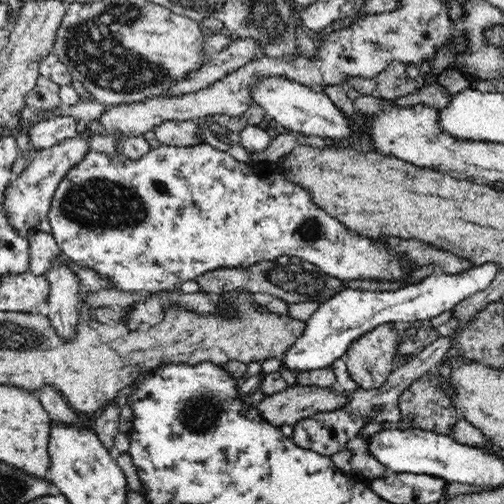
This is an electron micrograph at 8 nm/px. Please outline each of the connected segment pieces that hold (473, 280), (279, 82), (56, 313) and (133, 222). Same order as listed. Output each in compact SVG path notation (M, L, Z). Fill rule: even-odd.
M497 262L473 264L469 270L459 274L434 273L417 284L393 291L367 291L343 288L338 294L323 301L318 310L306 321L300 338L285 352L281 361L290 370L312 370L331 367L332 362L346 354L349 346L366 332L380 325L395 322L428 322L490 286L498 276L502 266Z
M262 77L251 90L253 102L261 106L268 116L280 125L281 130L289 130L306 137L321 139L346 139L350 134L350 121L322 90L304 86L302 83L284 77Z
M62 261L53 264L52 270L46 274L46 278L50 281L50 292L47 297L48 318L54 327L54 333L64 342L73 341L77 337L77 324L79 323L78 306L80 304L80 296L78 290L82 290L77 277L66 267L62 265Z
M163 144L156 150L150 150L140 158L124 157L122 154L106 155L101 151L89 151L83 160L76 164L60 182L58 188L54 192L51 208L49 210L47 220L51 226L51 234L60 245L61 251L65 256L69 256L72 260L76 260L78 264L87 266L88 269L97 271L100 275L114 281L114 285L120 291L146 291L158 292L158 290L178 290L182 284L188 280L195 280L202 274L230 266L235 268L238 266L252 266L252 264L265 260L275 260L278 256L298 256L302 261L316 264L322 269L323 273L329 276L338 278L340 281L346 280L400 280L406 278L411 273L409 268L404 266L404 257L402 255L394 255L387 252L386 243L374 243L368 237L362 237L348 229L338 219L324 213L324 210L317 208L312 203L312 198L308 190L289 182L284 179L284 176L276 170L264 170L262 168L251 168L250 164L238 162L230 156L228 152L220 152L216 148L212 148L206 144L198 144L195 146L169 146Z

